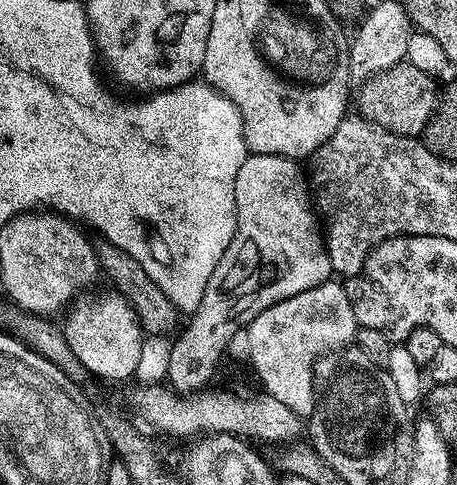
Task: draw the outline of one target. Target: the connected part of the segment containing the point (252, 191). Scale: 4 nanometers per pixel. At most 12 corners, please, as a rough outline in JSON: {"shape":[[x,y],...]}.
{"shape":[[250,154],[236,231],[167,379],[204,388],[237,331],[330,280],[298,160]]}

